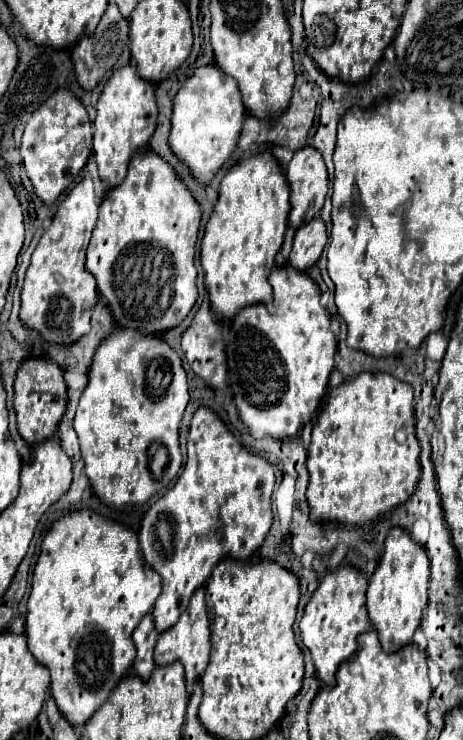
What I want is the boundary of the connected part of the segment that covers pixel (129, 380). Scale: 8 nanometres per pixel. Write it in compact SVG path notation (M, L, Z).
M117 328L99 344L89 368L89 384L81 394L73 418L73 428L79 436L87 478L101 502L113 504L121 510L125 506L143 504L155 492L173 484L183 462L179 450L179 424L187 402L187 374L181 366L181 358L165 340L139 330Z

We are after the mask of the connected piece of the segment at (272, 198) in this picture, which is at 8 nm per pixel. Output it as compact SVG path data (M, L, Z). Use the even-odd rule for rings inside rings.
M271 150L243 158L239 164L231 166L221 180L219 198L215 202L213 214L205 226L205 236L201 240L201 266L205 270L205 284L211 296L211 308L215 314L233 318L237 310L249 304L271 304L273 294L267 282L271 268L275 266L275 256L283 244L283 236L289 220L289 196L291 186L285 178L283 166L273 156Z

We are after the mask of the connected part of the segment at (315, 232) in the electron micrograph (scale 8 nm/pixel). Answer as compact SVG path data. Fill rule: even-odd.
M315 216L315 220L303 224L295 232L295 242L293 242L293 250L289 256L289 264L297 270L311 268L313 264L317 264L325 244L327 244L325 222L319 216Z

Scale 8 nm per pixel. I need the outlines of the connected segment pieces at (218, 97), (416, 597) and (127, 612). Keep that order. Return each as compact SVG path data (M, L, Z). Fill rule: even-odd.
M217 64L197 68L195 74L177 92L173 100L169 144L201 184L209 184L235 150L243 126L243 114L245 106L241 102L237 82Z
M391 528L385 540L383 556L379 558L379 564L371 574L367 588L369 618L379 634L385 652L395 652L397 648L411 642L411 636L421 622L421 612L427 604L429 574L431 574L431 562L427 550L415 540L411 540L405 528Z
M89 508L59 518L47 532L35 564L31 594L27 600L25 632L35 660L51 672L51 696L71 724L85 724L107 700L113 686L131 670L135 644L131 640L139 620L153 610L161 594L161 576L145 568L139 556L137 532L109 520Z

